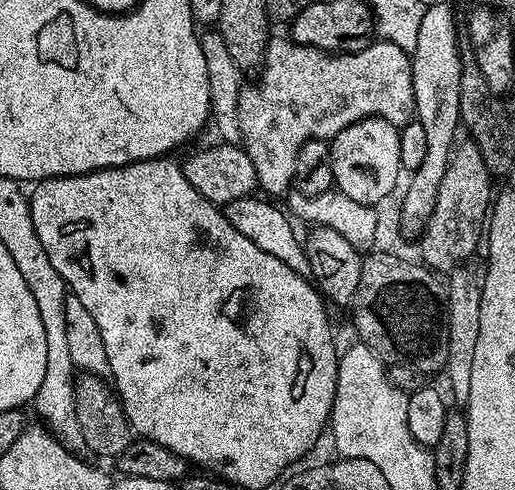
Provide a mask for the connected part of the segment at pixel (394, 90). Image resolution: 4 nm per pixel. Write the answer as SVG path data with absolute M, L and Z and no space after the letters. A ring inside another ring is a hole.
M287 34L272 35L268 39L258 69L259 81L248 88L247 85L240 87L237 102L241 147L253 162L255 182L260 193L271 198L288 195L287 187L294 180L296 183L300 171L299 151L310 140L330 142L337 134L341 134L341 130L368 120L371 116L378 116L396 126L404 126L416 119L412 57L408 49L406 52L401 45L395 44L399 42L394 39L377 40L376 44L367 44L356 52L343 52L315 48L312 44L299 44Z

